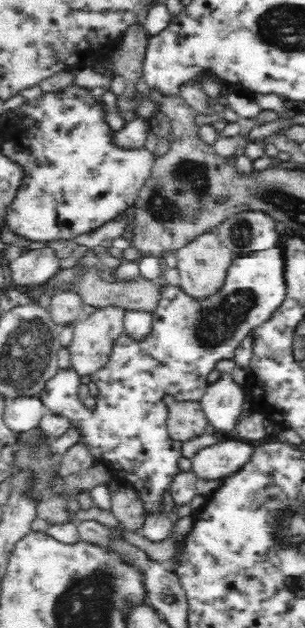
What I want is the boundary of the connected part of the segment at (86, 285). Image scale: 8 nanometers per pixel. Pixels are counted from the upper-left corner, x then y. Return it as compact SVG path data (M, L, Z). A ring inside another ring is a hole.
M94 267L88 268L75 284L84 305L98 309L117 305L127 311L154 311L160 300L160 289L155 282L139 277L127 282L104 282Z

